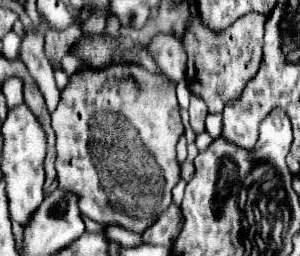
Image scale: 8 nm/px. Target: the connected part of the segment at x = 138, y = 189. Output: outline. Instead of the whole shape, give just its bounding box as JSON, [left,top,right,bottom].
[52,63,184,233]

